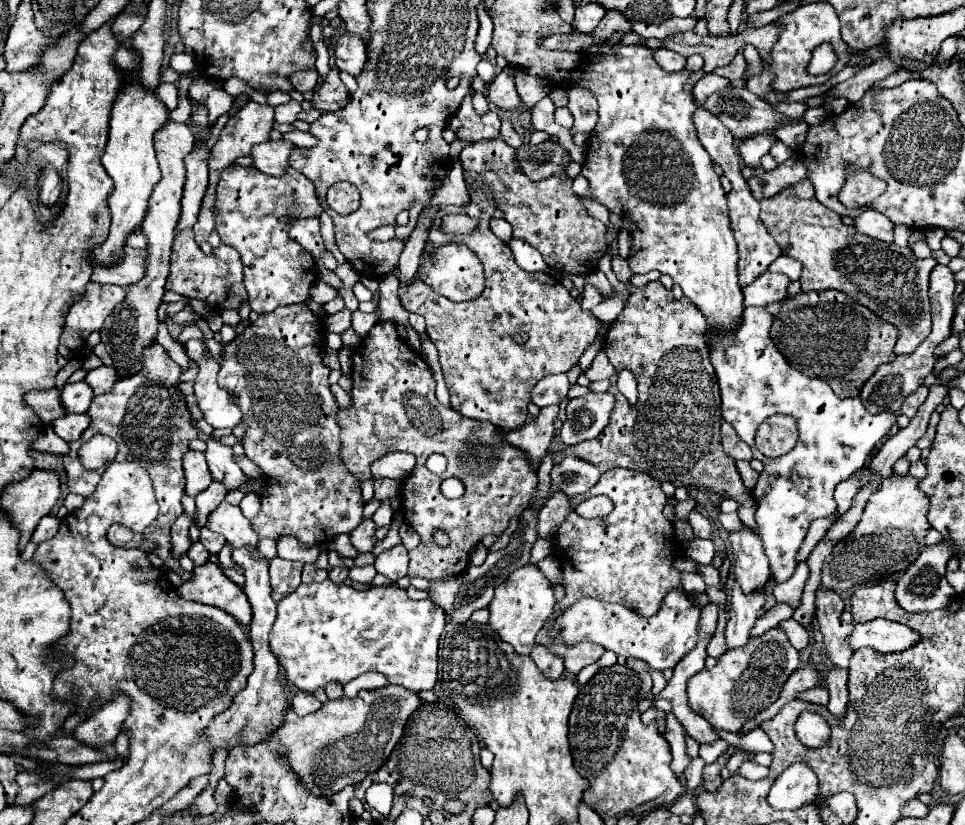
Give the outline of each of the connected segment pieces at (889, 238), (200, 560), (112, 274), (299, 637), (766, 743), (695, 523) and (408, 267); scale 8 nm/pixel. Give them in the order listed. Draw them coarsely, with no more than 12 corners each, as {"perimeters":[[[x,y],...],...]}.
{"perimeters":[[[875,210],[855,218],[855,230],[893,242],[893,224]],[[193,542],[187,556],[201,566],[209,552],[201,542]],[[127,248],[115,268],[95,268],[91,282],[129,286],[145,276],[147,250]],[[301,584],[271,650],[299,690],[433,690],[445,612],[395,584]],[[761,728],[747,734],[717,730],[731,746],[753,752],[771,752],[769,736]],[[689,514],[695,537],[709,539],[712,528],[703,514]],[[437,206],[419,218],[401,258],[399,280],[413,280]]]}

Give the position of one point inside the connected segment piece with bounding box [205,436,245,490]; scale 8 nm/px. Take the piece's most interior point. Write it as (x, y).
(221, 460)

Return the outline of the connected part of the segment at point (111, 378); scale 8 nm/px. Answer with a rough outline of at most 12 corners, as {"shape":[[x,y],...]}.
{"shape":[[99,366],[85,376],[95,394],[117,382],[113,366]]}

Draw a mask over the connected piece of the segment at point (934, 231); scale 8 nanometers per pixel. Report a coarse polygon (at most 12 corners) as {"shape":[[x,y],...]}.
{"shape":[[939,228],[926,231],[927,244],[932,251],[941,248],[946,232]]}

